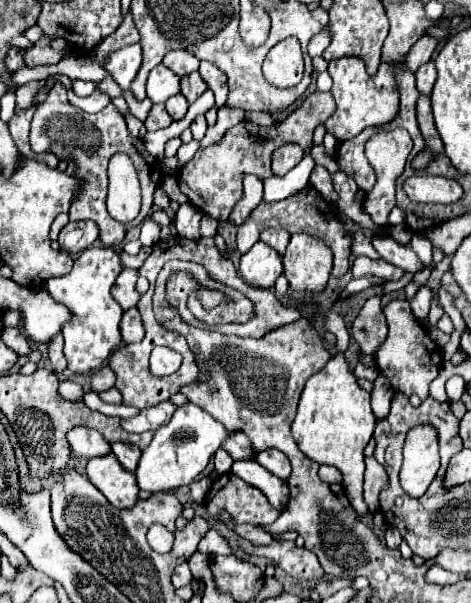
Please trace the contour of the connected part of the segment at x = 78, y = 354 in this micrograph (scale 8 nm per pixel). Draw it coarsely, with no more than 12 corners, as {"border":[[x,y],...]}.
{"border":[[113,248],[83,250],[45,284],[73,312],[63,328],[71,374],[85,374],[123,342],[111,296]]}

